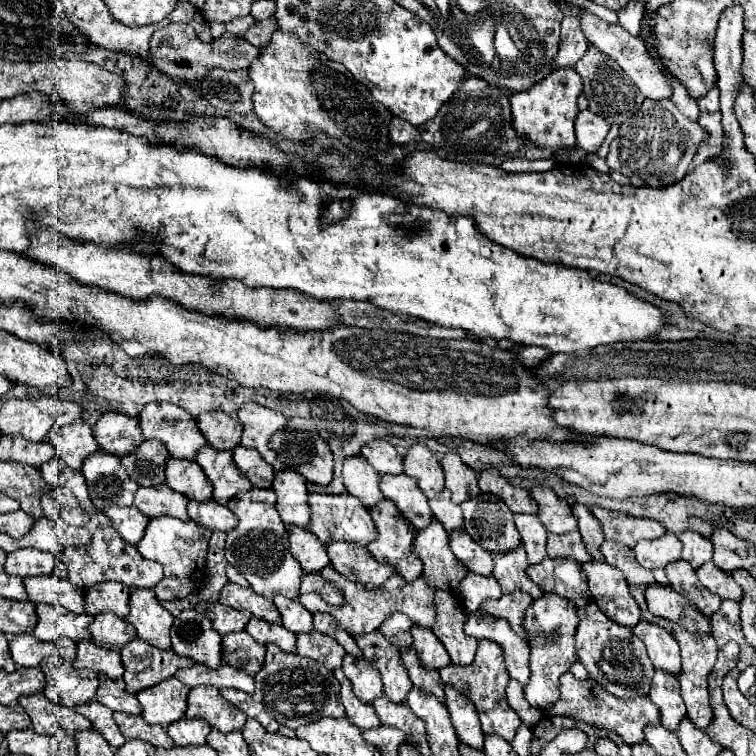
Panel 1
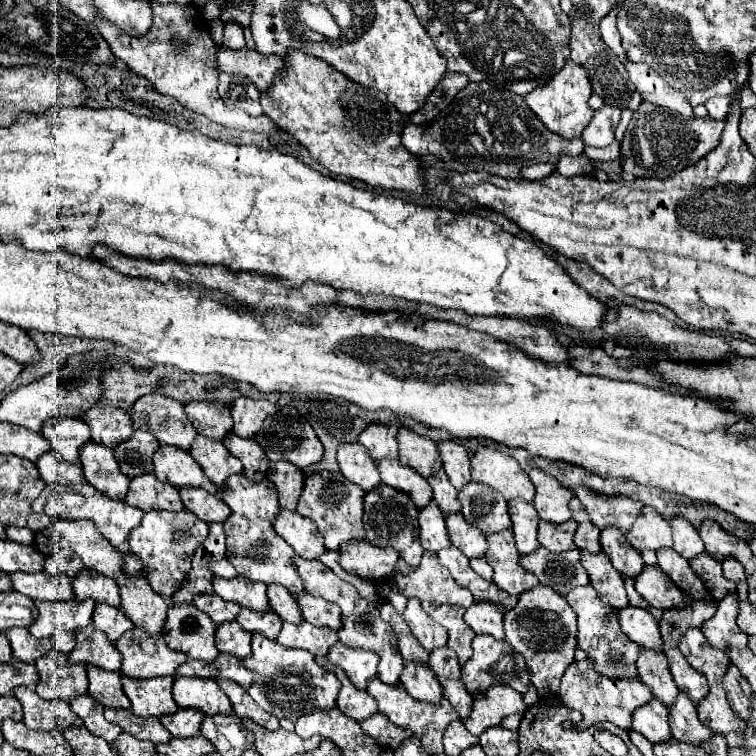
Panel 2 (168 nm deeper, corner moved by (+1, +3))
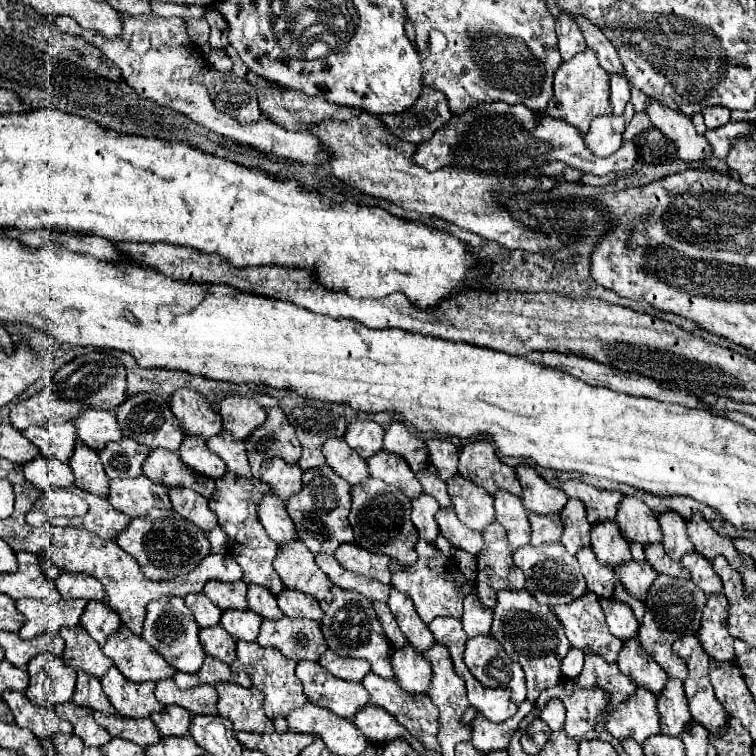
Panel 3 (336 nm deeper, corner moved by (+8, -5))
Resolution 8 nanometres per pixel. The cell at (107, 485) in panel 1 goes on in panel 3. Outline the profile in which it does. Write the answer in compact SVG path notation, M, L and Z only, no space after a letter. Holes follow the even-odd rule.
M76 442L76 448L74 448L74 456L70 458L70 468L74 472L74 478L76 478L76 486L80 490L86 490L90 494L96 494L96 496L104 496L108 498L108 476L100 464L100 458L98 458L98 452L92 452L92 448L88 448L86 444L80 444Z

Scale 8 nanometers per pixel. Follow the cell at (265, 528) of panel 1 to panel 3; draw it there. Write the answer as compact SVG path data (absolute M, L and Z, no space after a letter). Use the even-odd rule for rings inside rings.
M227 470L223 476L215 480L215 490L210 498L210 510L216 512L220 528L228 534L226 550L234 554L234 560L240 562L242 568L242 582L244 584L260 584L274 594L284 590L278 574L272 568L272 562L278 554L278 546L266 536L258 516L256 506L260 504L262 496L268 494L268 484L256 478L238 478L233 472Z

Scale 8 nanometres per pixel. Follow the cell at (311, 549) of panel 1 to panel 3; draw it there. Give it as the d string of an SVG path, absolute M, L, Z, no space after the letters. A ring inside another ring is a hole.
M268 494L262 498L258 506L258 518L268 534L278 546L280 544L290 544L300 540L300 534L296 532L296 526L292 524L292 518L286 512L286 506L280 498Z

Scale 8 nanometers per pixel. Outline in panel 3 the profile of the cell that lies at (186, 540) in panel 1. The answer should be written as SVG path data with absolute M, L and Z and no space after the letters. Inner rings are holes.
M150 510L146 516L140 516L128 524L128 528L116 538L116 544L136 558L142 572L150 580L172 580L180 574L196 568L202 558L210 554L210 542L202 528L184 520L174 510Z

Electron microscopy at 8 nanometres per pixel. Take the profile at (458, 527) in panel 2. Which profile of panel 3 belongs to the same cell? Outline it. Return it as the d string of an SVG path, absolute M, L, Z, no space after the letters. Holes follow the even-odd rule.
M452 506L450 508L440 508L436 512L436 522L440 526L440 532L444 538L448 538L448 542L458 548L458 550L464 550L464 552L470 552L470 554L478 554L482 550L482 534L476 532L476 530L470 530L466 524L462 524L458 518L456 518L456 512L452 512Z

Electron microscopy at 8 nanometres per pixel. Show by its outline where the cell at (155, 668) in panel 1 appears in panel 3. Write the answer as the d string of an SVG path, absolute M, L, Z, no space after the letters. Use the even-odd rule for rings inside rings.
M124 624L120 630L108 638L102 646L104 654L114 660L114 666L132 682L158 682L174 676L174 668L162 660L162 656L152 650L152 646L142 638L132 634Z

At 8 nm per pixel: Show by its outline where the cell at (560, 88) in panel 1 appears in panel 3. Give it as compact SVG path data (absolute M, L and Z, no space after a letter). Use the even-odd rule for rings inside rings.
M592 50L578 52L572 60L562 62L560 68L556 70L554 76L554 98L548 102L546 112L536 112L538 116L556 116L568 120L582 136L588 132L590 122L596 116L604 116L610 112L610 86L608 86L610 76L600 68L596 56Z

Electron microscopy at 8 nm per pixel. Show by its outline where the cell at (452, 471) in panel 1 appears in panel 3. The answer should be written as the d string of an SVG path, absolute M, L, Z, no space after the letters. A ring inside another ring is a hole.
M434 438L434 440L428 440L426 446L428 446L430 462L438 470L440 480L448 482L452 476L458 474L458 450L452 442Z

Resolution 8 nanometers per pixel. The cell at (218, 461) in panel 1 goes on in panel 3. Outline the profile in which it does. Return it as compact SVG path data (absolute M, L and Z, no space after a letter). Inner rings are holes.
M186 436L178 454L186 466L190 466L194 472L200 472L202 476L208 476L212 480L220 478L226 472L224 460L220 460L220 456L210 452L206 442L196 436Z

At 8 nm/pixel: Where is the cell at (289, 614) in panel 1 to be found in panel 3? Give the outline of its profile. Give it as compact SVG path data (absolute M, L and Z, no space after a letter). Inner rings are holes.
M256 584L248 586L248 608L268 620L280 620L284 616L276 604L276 596Z

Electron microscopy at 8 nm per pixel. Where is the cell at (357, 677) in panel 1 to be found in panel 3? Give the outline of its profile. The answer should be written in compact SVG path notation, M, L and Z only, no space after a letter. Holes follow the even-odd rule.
M326 650L320 656L320 666L324 666L332 676L348 680L348 682L362 682L362 678L370 672L370 664L358 658L342 658L332 650Z

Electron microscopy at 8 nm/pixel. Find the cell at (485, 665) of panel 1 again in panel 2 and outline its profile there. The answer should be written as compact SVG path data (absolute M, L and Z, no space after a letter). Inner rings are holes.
M475 636L473 638L473 658L463 666L461 672L463 672L463 676L461 676L463 678L463 684L467 686L467 690L473 696L479 694L479 692L485 692L493 684L511 686L519 694L525 694L531 688L525 658L519 652L515 652L507 642L495 640L491 636Z

